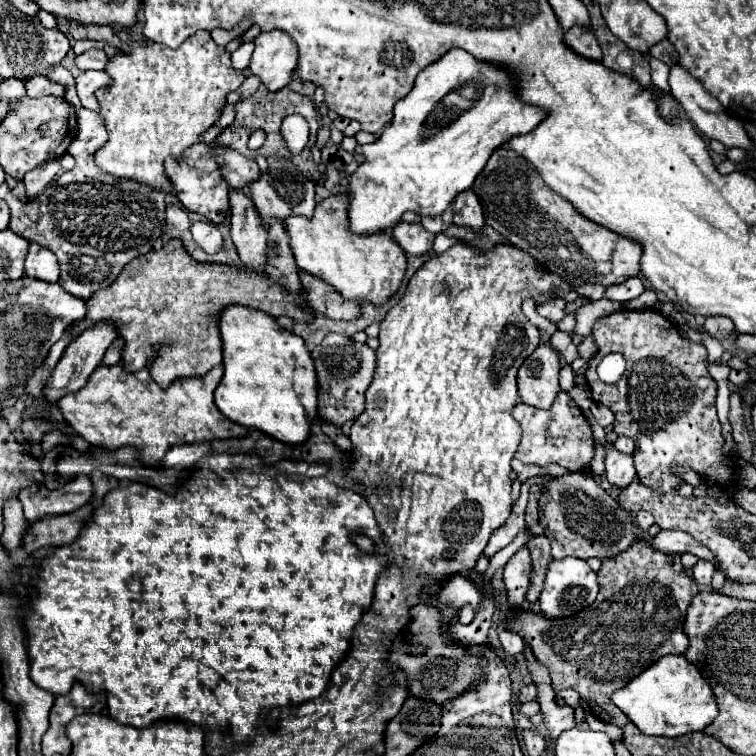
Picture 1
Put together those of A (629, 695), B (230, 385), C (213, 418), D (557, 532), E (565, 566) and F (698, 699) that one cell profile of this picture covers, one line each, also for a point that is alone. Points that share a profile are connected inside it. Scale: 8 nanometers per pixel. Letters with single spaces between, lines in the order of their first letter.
A F
B
C
D
E

